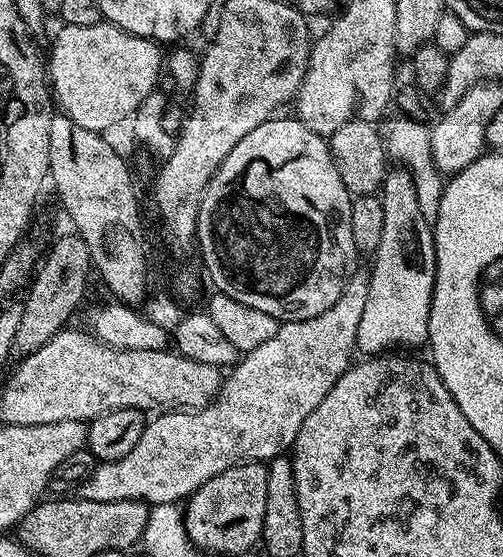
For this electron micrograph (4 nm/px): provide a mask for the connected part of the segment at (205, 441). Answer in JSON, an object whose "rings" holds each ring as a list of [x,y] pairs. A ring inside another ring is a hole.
{"rings":[[[356,273],[346,285],[342,297],[338,297],[338,301],[334,301],[326,313],[318,313],[318,317],[293,323],[280,323],[270,341],[247,352],[231,368],[232,376],[223,380],[222,394],[215,405],[203,407],[201,411],[166,411],[149,418],[138,445],[134,445],[126,457],[100,463],[93,470],[92,478],[82,488],[83,498],[94,501],[141,499],[149,505],[179,504],[191,497],[199,487],[206,485],[210,477],[218,477],[218,473],[234,465],[267,461],[285,454],[295,444],[306,417],[310,417],[326,393],[334,389],[338,377],[342,377],[342,373],[353,366],[352,351],[357,350],[358,321],[362,321],[362,309],[366,309],[367,296],[365,276]]]}

